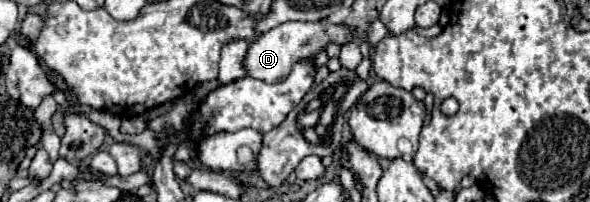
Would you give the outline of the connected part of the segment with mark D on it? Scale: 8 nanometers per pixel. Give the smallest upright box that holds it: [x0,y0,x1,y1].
[244,22,350,84]

